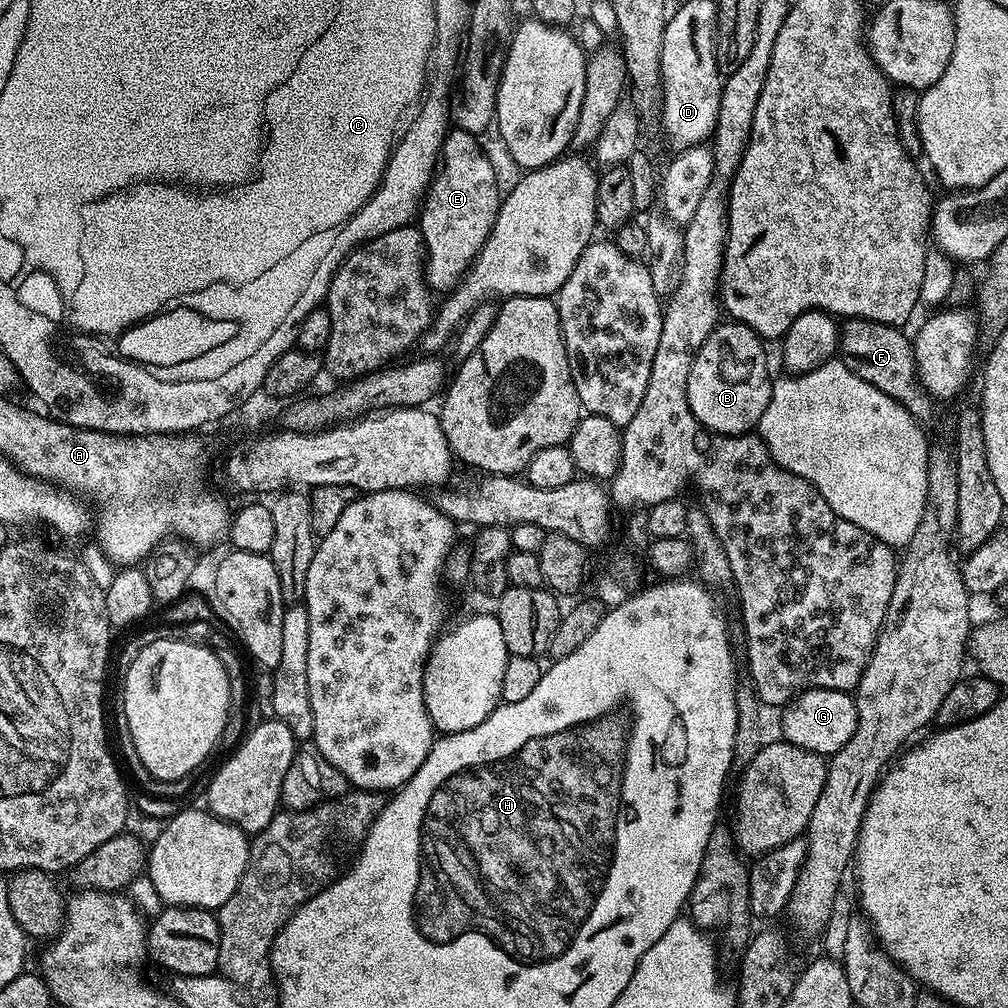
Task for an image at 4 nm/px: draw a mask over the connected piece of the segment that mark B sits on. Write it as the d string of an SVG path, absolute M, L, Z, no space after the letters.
M721 322L702 342L686 382L688 405L696 423L720 436L742 436L759 425L772 393L773 373L768 373L765 341L750 326Z

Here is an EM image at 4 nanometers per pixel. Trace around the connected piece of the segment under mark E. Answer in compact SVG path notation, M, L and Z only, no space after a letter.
M461 128L445 131L435 173L418 209L426 253L424 278L433 293L447 294L459 284L498 218L502 188L500 192L496 168L480 142Z

